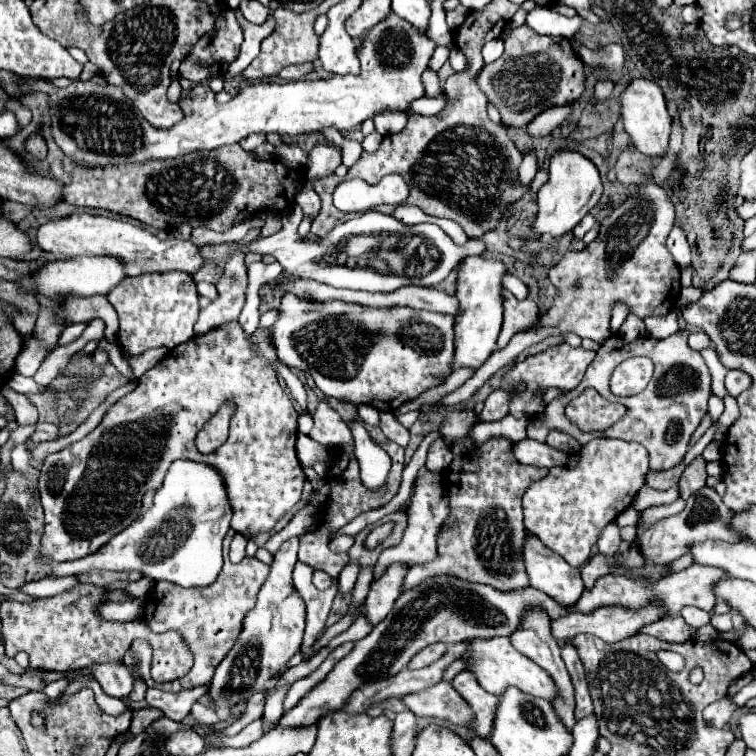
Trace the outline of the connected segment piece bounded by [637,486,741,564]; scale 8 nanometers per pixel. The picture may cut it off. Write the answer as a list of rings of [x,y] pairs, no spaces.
[[[705,486],[705,488],[697,490],[687,500],[683,512],[679,512],[675,516],[669,516],[665,520],[659,520],[657,524],[645,528],[637,538],[637,546],[649,560],[669,564],[669,562],[673,562],[673,554],[675,554],[675,560],[677,560],[679,556],[687,554],[693,544],[699,544],[699,542],[705,542],[705,540],[741,542],[741,534],[737,534],[737,530],[733,530],[731,520],[733,520],[733,510],[729,510],[723,504],[721,496],[713,488]]]

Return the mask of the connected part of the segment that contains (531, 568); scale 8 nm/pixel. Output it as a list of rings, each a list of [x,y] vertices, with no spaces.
[[[527,534],[525,566],[531,586],[551,596],[563,608],[575,606],[585,590],[579,568],[569,566],[553,550],[541,546],[533,534]]]

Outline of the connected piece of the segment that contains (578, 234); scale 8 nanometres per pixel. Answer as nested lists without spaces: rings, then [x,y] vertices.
[[[587,214],[575,228],[573,228],[573,234],[575,234],[575,238],[583,238],[583,234],[585,232],[589,232],[591,228],[593,228],[593,224],[595,224],[597,220],[593,218],[593,214]]]

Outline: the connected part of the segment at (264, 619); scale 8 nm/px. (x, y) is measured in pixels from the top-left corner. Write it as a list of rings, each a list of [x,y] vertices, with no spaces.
[[[291,538],[281,544],[281,548],[273,554],[271,572],[265,584],[259,590],[255,608],[245,616],[243,630],[237,636],[229,654],[221,660],[213,676],[213,686],[209,694],[215,700],[217,708],[233,706],[233,698],[247,698],[255,688],[261,690],[267,680],[271,680],[287,660],[301,648],[303,630],[305,630],[305,602],[297,594],[293,586],[293,566],[297,562],[297,538]]]

